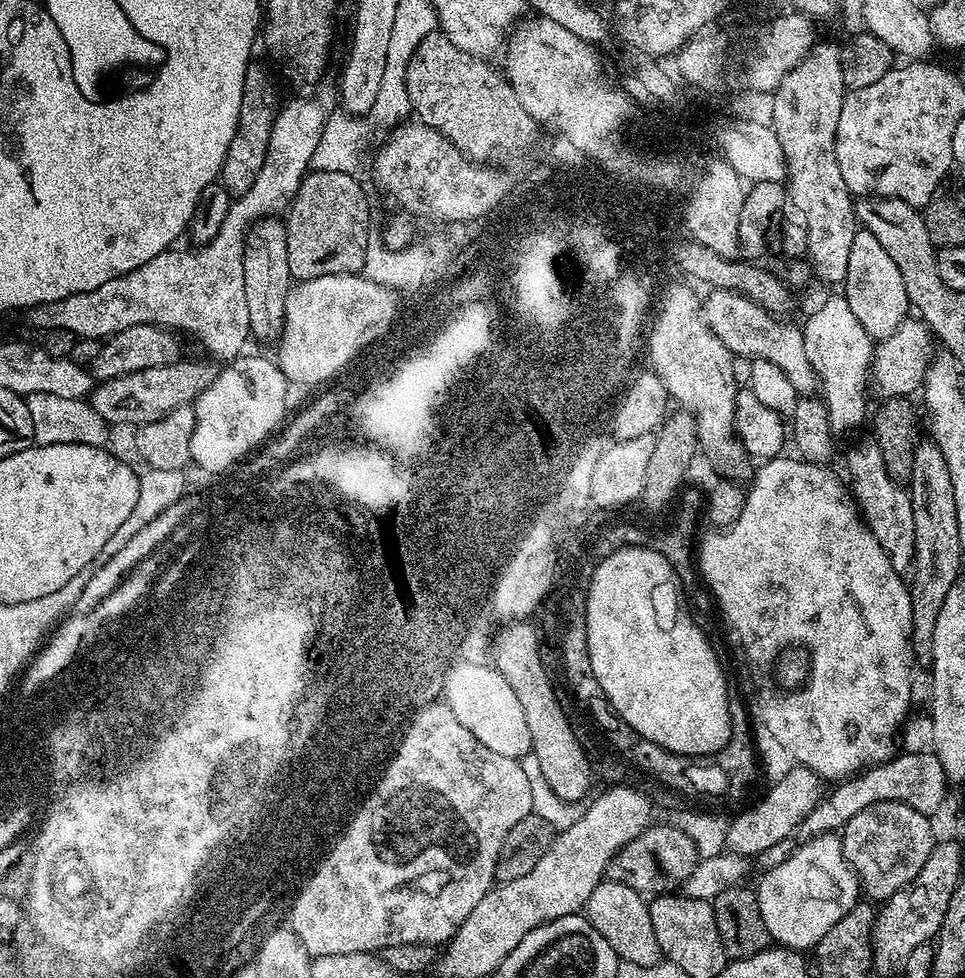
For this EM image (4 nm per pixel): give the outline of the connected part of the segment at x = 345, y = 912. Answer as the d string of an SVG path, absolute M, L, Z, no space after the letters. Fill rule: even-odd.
M420 712L413 718L412 725L407 725L403 729L407 735L406 743L399 747L399 757L391 764L384 781L379 783L378 791L372 795L371 800L368 800L363 811L359 812L354 826L351 827L343 843L332 852L331 859L327 860L319 872L309 875L297 891L290 905L290 920L292 916L294 931L306 946L309 956L315 958L326 954L354 954L355 952L380 954L386 946L399 944L443 945L460 929L470 910L474 910L474 906L478 906L478 902L482 902L484 895L493 888L496 880L496 863L506 834L522 818L533 815L530 778L526 778L526 770L517 757L494 754L494 750L482 746L482 742L478 742L474 734L470 734L470 730L466 730L457 720L443 719L439 720L428 712ZM348 867L356 868L356 872L348 872Z

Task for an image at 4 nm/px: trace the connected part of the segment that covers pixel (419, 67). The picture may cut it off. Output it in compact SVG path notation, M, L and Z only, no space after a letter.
M443 34L428 36L416 47L406 70L412 112L419 123L443 134L467 159L523 160L523 148L537 134L538 123L518 102L507 75L495 72L488 63L487 59L458 50Z

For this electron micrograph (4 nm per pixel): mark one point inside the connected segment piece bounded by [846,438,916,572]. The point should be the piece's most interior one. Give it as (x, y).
(886, 506)

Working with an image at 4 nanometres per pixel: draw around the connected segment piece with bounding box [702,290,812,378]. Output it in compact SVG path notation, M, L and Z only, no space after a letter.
M720 290L714 295L714 298L705 298L702 319L734 357L748 356L752 360L774 362L786 378L798 378L798 372L808 372L812 368L810 358L806 358L804 334L799 323L787 324L787 319L770 314L759 302L742 292Z

